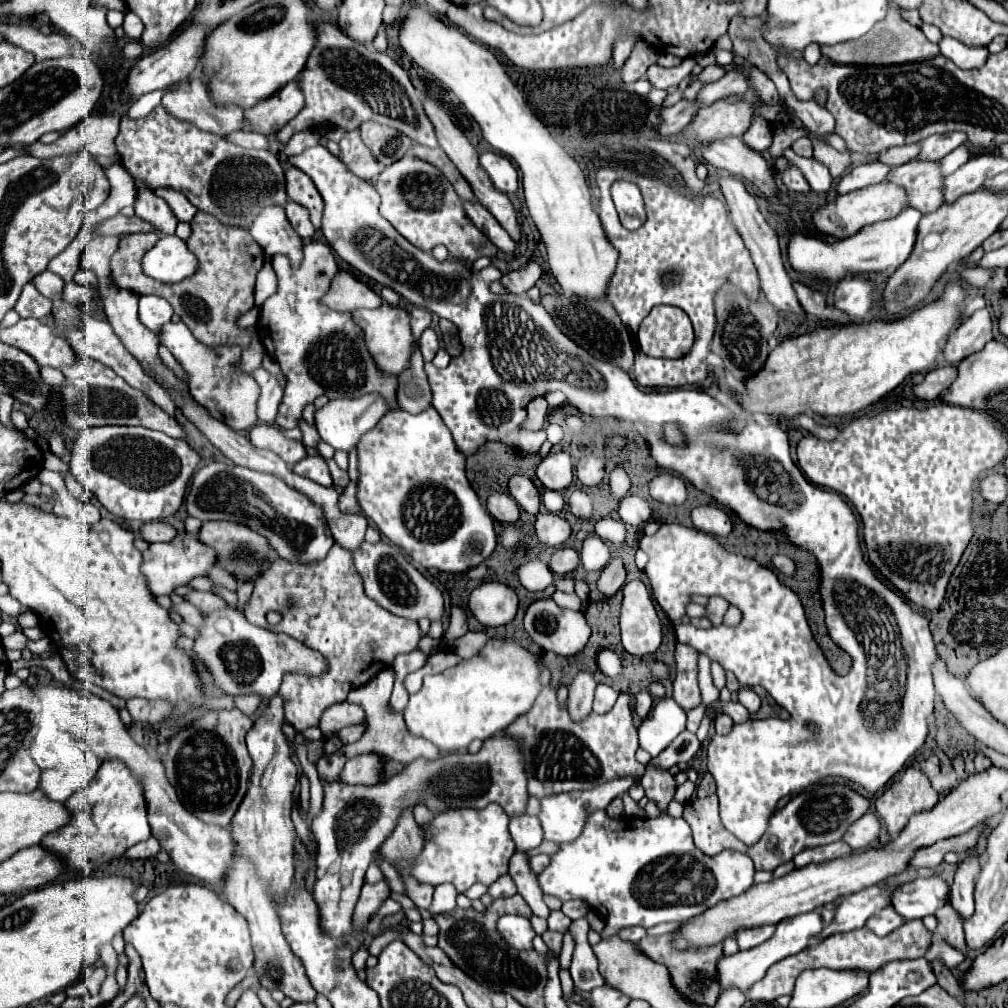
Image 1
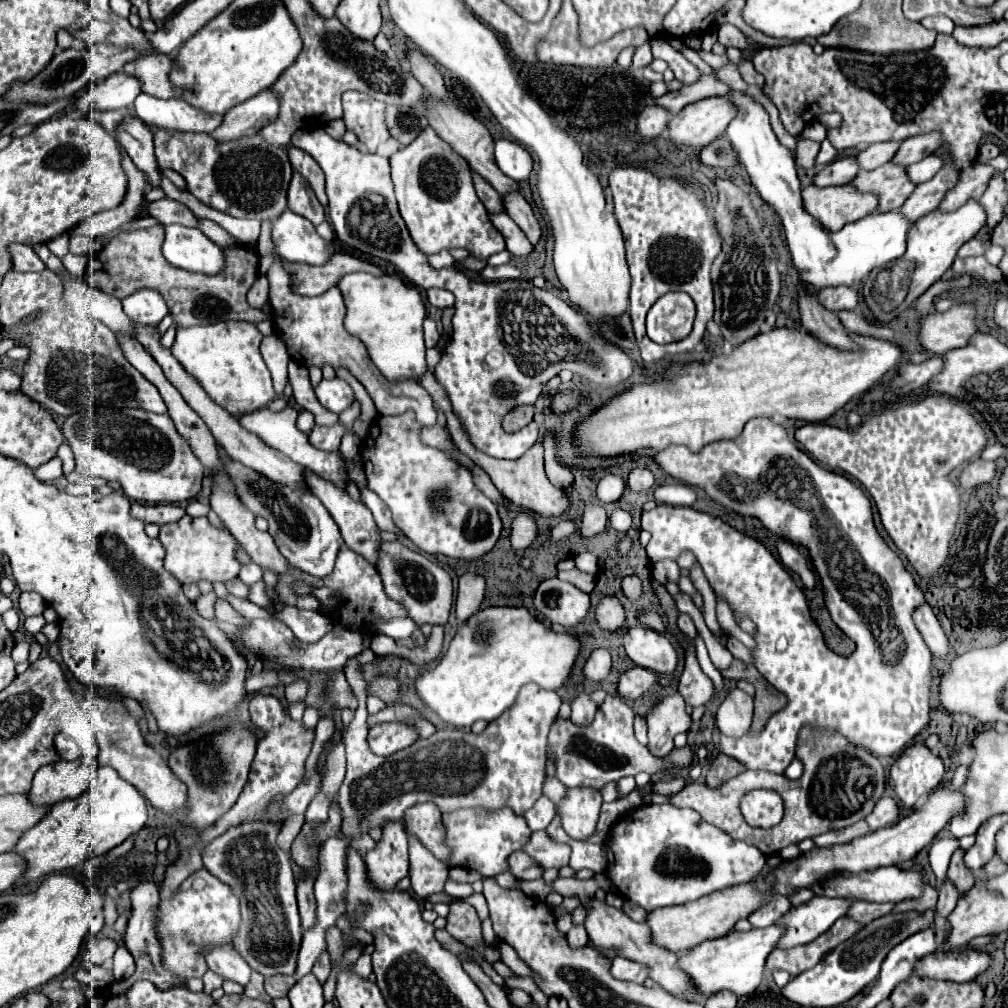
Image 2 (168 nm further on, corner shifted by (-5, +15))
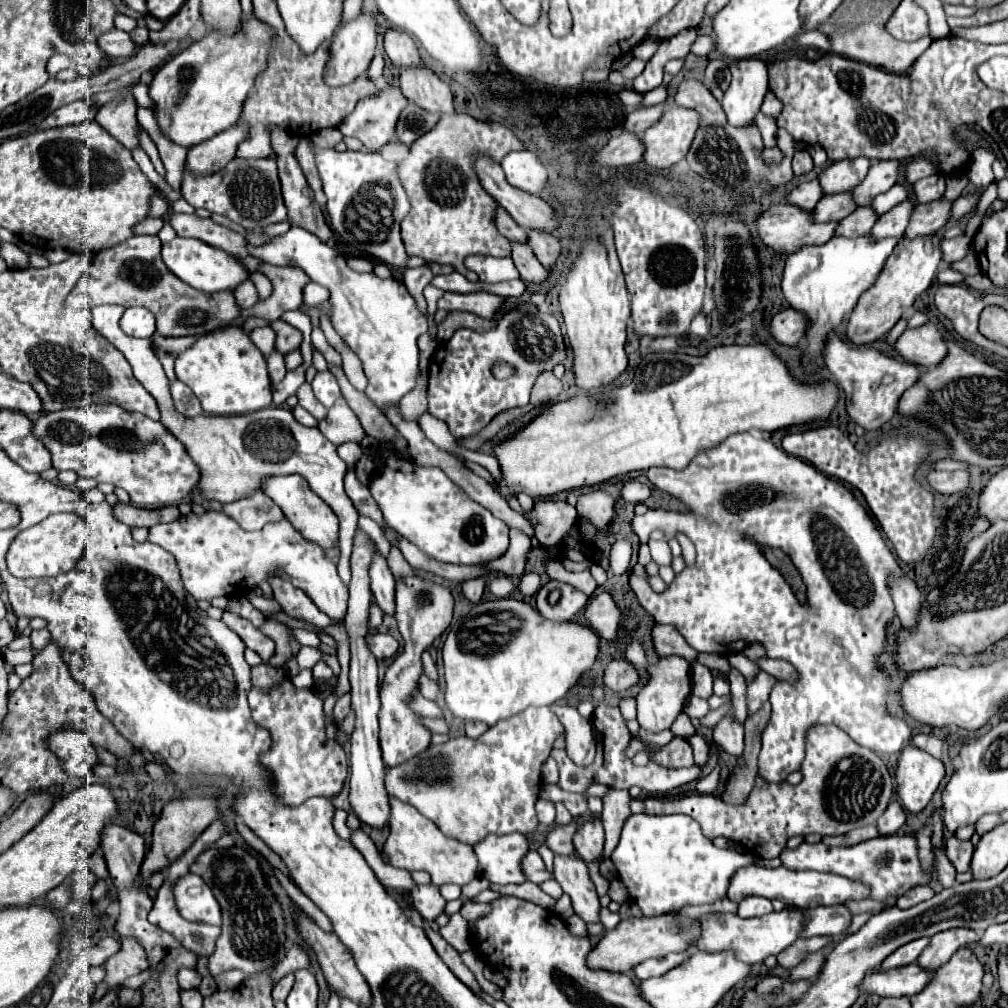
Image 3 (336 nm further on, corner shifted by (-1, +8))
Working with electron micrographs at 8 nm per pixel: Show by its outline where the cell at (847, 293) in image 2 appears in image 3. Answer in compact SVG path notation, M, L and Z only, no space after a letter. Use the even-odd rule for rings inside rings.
M784 309L772 317L770 333L776 343L786 345L786 347L794 347L794 345L798 345L798 341L806 333L806 319L798 311Z

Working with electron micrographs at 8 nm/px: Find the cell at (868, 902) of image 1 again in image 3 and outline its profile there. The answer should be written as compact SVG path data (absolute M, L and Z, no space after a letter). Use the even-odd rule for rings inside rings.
M774 911L764 917L752 917L752 919L742 919L734 913L710 913L700 919L696 919L700 927L700 935L692 941L692 947L700 951L712 951L712 953L722 953L730 951L736 955L736 959L744 963L762 963L766 955L778 955L788 947L792 941L798 939L800 927L804 925L804 911Z

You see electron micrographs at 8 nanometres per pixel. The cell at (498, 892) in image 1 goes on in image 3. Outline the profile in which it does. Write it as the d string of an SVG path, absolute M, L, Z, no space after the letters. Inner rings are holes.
M530 851L530 853L524 857L522 867L524 867L526 879L532 881L532 883L544 883L544 881L548 881L548 879L552 877L550 871L546 869L542 857L540 857L536 851Z

